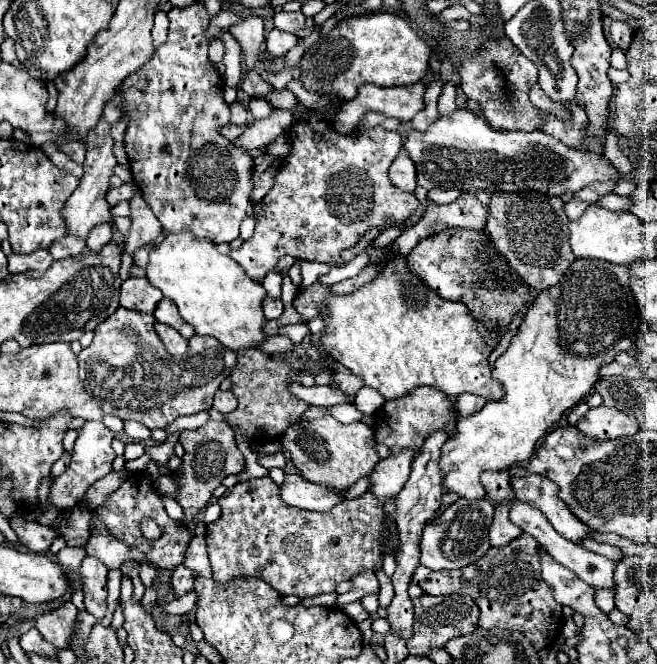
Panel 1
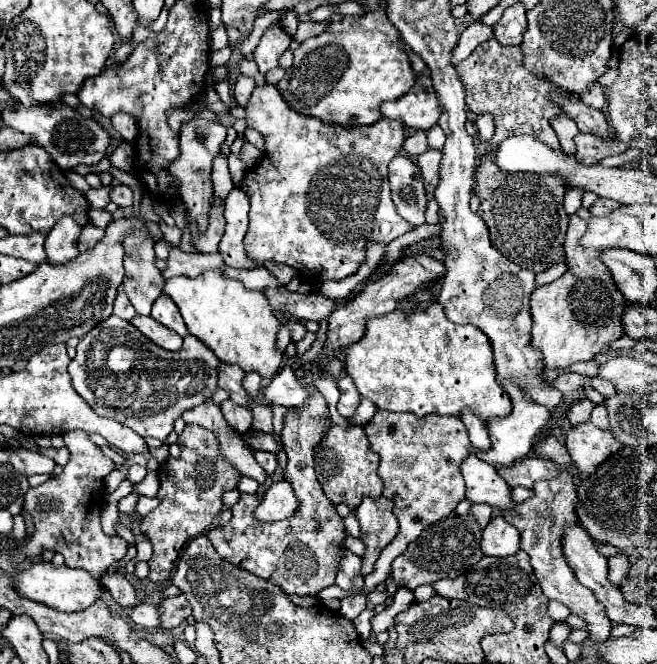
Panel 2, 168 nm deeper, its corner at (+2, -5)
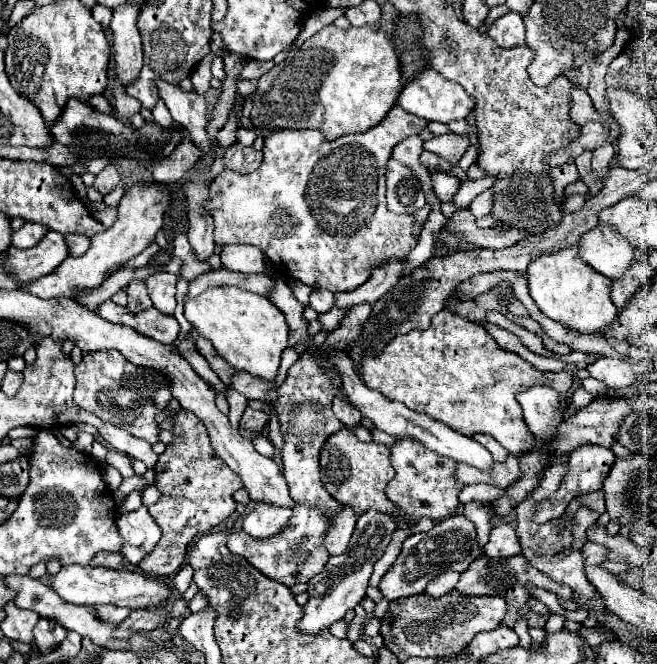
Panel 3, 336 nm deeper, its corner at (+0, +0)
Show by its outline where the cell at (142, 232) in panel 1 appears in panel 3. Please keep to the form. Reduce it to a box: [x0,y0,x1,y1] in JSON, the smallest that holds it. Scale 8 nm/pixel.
[127,282,151,314]

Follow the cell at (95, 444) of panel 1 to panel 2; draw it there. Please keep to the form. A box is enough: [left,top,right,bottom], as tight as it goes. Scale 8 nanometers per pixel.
[15,431,127,581]

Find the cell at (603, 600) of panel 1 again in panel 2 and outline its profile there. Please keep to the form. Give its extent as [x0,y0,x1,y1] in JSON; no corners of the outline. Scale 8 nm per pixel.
[609,555,629,585]

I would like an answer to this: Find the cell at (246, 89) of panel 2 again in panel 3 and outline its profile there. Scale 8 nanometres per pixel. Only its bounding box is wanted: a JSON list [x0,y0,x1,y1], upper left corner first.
[217,114,237,148]

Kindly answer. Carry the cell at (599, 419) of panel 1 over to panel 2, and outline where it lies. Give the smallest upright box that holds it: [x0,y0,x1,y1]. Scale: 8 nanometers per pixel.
[565,421,623,477]

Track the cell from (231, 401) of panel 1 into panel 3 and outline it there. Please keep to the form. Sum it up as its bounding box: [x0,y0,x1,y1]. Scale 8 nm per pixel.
[241,408,269,434]

